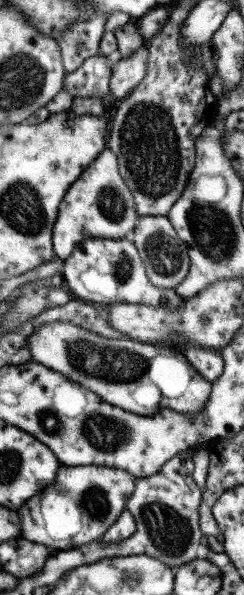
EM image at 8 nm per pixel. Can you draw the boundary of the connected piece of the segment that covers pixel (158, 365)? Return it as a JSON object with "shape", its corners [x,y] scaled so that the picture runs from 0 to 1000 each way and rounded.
{"shape":[[[230,539],[168,546],[139,560],[127,560],[111,570],[111,582],[131,608],[172,612],[254,629],[254,634],[279,640],[352,650],[361,657],[377,657],[451,681],[578,699],[623,696],[623,691],[660,684],[684,684],[742,696],[803,697],[832,686],[865,659],[865,644],[820,634],[754,597],[713,588],[697,590],[680,578],[602,578],[516,566],[496,571],[434,570],[373,556],[328,553],[287,541]]]}

